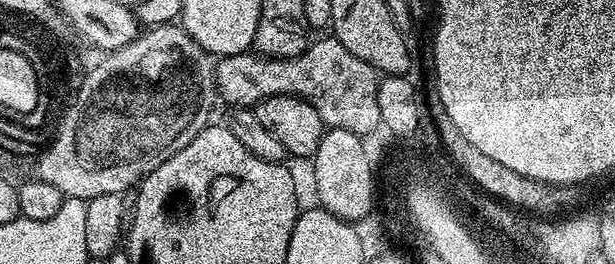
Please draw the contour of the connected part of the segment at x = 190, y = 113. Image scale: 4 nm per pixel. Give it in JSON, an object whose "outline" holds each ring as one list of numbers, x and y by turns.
{"outline":[[183,26,149,27,122,49,103,56,104,60,83,76,74,100,72,115,64,119,60,136,35,160,35,178,62,189,69,199,102,197,106,193,121,195,154,173,178,149,186,149,200,130,209,126,212,102,217,102,216,64,209,51,202,49]]}

